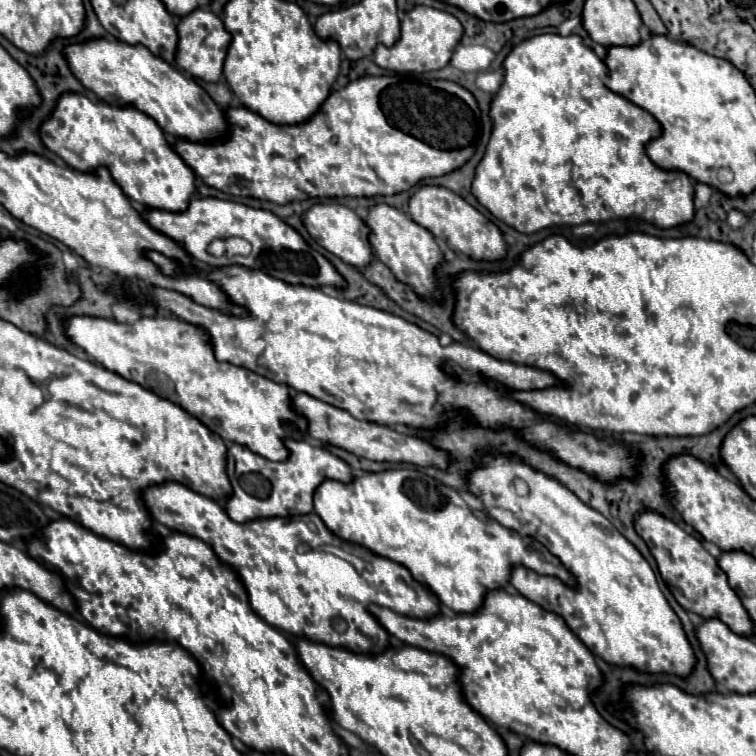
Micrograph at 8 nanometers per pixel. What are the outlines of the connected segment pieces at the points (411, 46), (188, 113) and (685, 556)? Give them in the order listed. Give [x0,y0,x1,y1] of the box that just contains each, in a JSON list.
[[374,6,464,72],[64,38,228,142],[634,510,754,638]]

